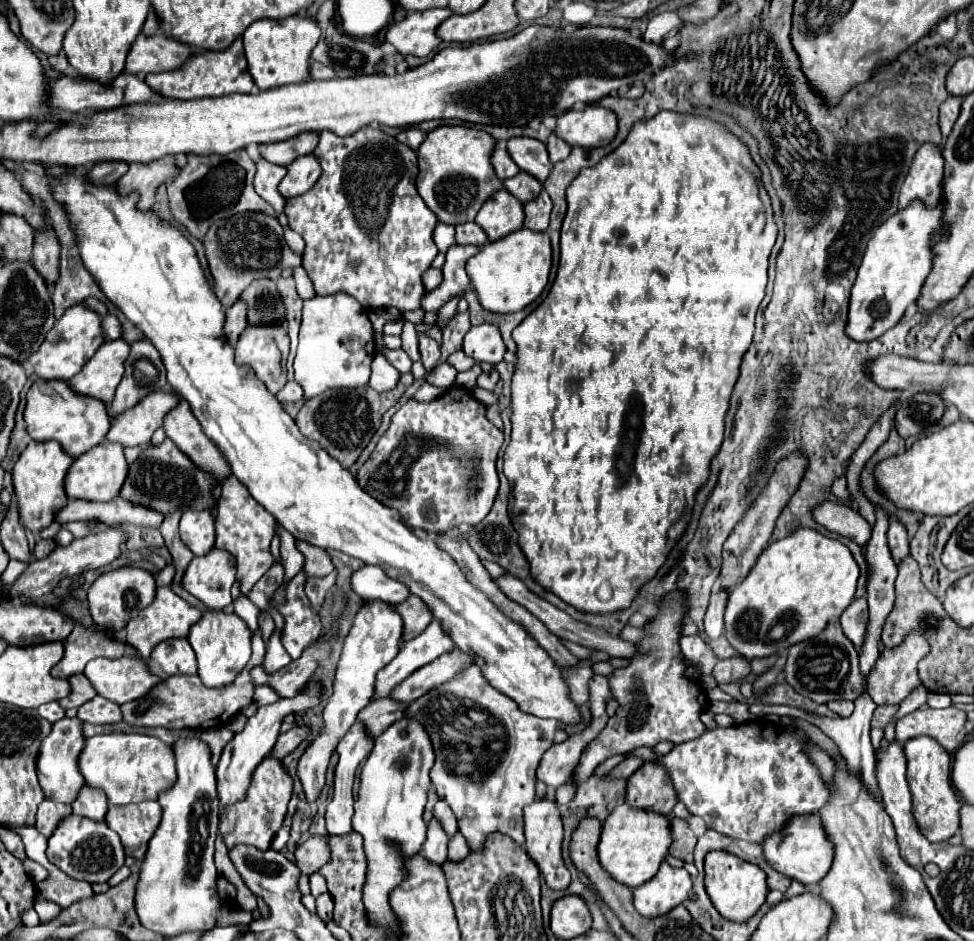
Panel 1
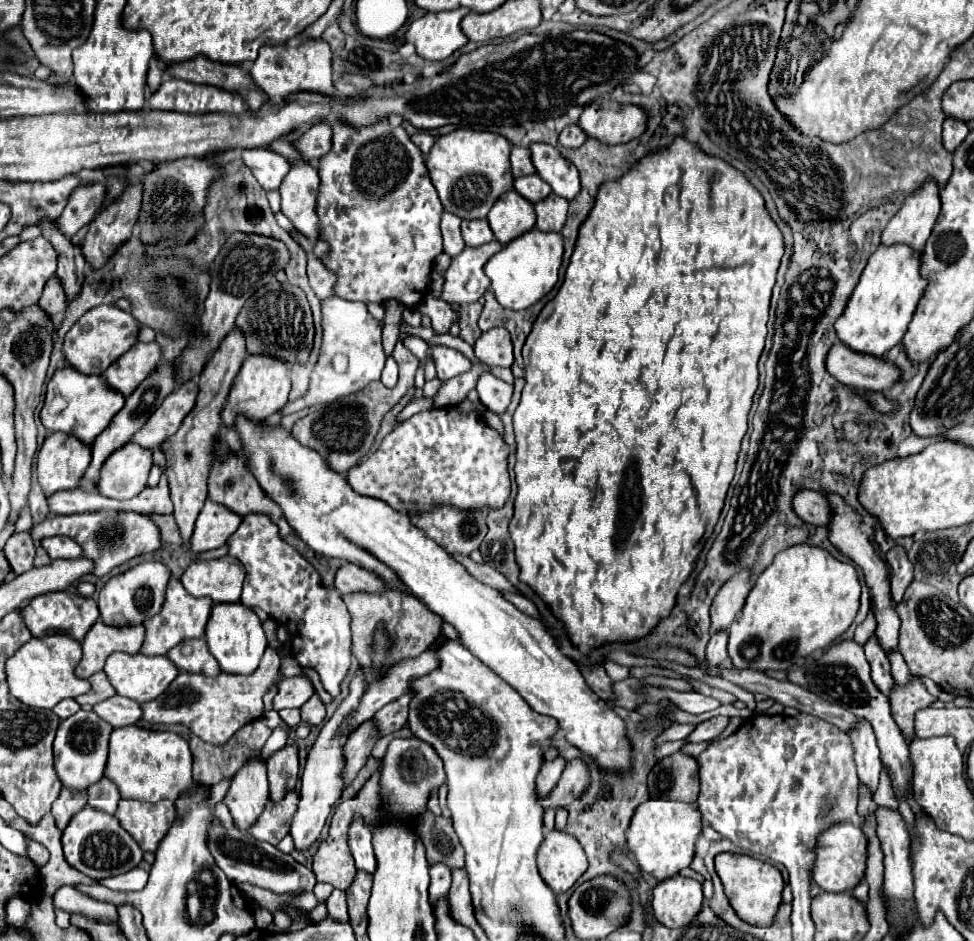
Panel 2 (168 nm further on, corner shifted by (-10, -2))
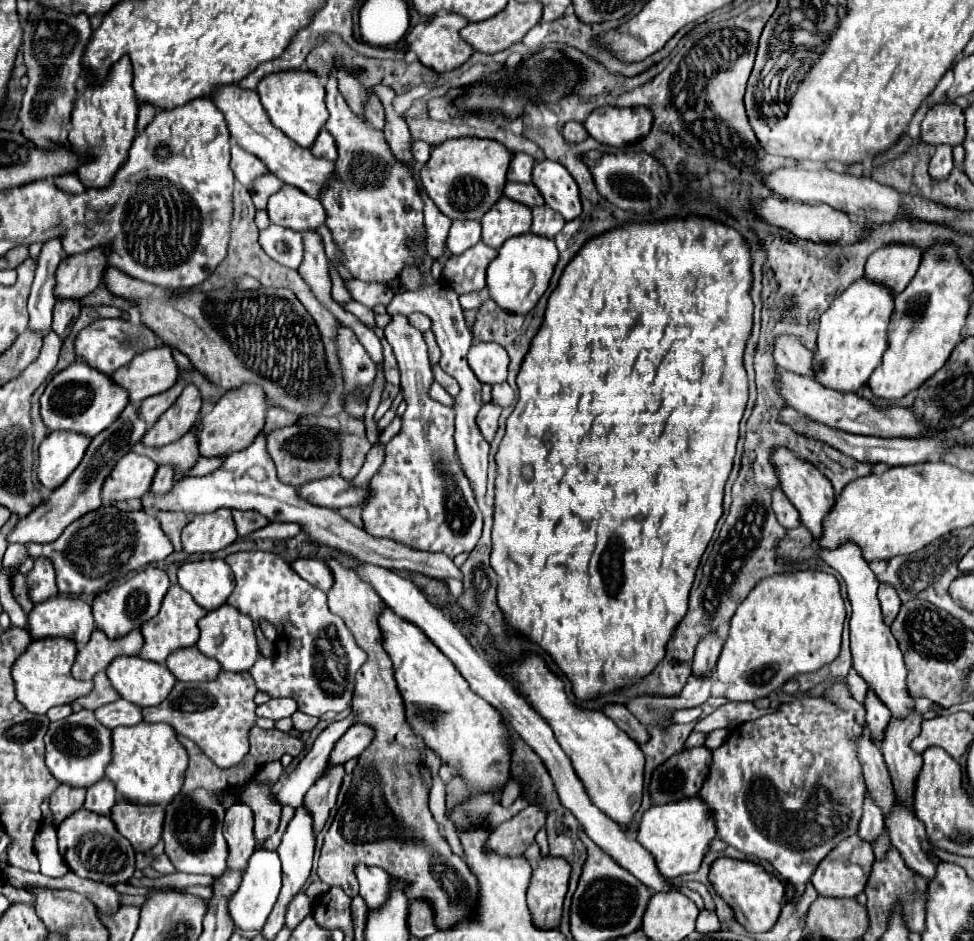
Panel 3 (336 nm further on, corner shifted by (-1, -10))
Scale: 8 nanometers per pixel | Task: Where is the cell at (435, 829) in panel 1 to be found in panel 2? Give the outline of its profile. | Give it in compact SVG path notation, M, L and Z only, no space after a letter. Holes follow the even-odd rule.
M445 862L441 864L433 864L429 868L429 874L431 874L431 886L429 886L429 900L433 902L435 898L443 898L447 892L449 892L449 886L451 886L451 870L447 868Z

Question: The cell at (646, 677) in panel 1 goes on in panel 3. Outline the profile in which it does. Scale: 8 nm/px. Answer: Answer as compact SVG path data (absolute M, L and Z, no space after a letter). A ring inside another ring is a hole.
M524 808L512 820L502 822L486 840L486 848L498 856L522 856L534 844L534 836L544 828L546 814L540 808Z

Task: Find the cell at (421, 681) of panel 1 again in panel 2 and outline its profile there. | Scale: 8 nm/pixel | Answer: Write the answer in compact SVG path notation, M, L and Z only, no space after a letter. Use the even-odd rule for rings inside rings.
M413 692L393 700L391 704L383 706L377 716L373 718L381 730L381 734L389 734L389 732L395 732L399 728L403 728L407 724L407 710L409 710L409 702L413 698Z

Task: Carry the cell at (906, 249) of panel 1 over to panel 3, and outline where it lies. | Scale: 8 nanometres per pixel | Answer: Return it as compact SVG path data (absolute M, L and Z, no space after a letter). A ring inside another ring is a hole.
M868 280L854 282L846 292L842 292L820 316L818 348L812 360L816 382L842 394L858 392L866 386L870 374L878 368L882 354L886 352L886 328L892 310L894 296L890 296L886 288L878 288L878 284L870 284Z

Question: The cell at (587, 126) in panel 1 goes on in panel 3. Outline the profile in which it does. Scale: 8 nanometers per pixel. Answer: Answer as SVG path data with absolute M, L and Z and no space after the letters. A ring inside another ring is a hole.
M602 106L588 116L584 126L588 134L598 142L608 146L622 146L644 138L650 132L652 122L654 116L646 106L636 108Z

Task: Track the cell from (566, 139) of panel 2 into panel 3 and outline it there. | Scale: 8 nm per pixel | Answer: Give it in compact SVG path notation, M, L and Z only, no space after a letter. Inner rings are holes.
M572 120L572 122L566 122L566 124L564 124L564 128L562 128L562 136L564 136L566 142L576 144L576 142L586 140L586 138L588 138L588 132L586 132L586 128L584 128L582 122Z

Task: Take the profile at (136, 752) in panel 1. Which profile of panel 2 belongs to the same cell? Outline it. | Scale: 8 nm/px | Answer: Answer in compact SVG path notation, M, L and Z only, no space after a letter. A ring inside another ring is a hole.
M137 726L115 728L109 738L109 758L105 776L117 784L121 798L141 802L173 802L193 784L189 744L173 732L155 732Z

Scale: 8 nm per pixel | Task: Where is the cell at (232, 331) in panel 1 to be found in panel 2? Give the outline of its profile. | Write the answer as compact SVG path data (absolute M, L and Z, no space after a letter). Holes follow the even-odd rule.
M235 328L233 332L229 332L223 338L219 350L205 364L201 378L199 378L199 396L197 396L195 408L187 414L187 418L183 420L177 434L171 436L169 440L165 440L165 444L161 444L165 456L167 456L167 480L169 480L171 500L175 506L173 516L179 526L181 540L185 544L191 542L197 514L207 500L207 476L209 476L209 468L213 462L213 438L219 434L221 410L225 406L225 400L229 396L229 390L237 378L237 372L239 372L245 356L247 356L245 336L239 328Z

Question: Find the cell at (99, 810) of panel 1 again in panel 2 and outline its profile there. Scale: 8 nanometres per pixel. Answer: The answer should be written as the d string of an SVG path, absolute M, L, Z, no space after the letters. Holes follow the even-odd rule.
M101 778L99 782L95 782L89 790L87 790L89 798L87 798L87 806L89 808L95 808L95 810L101 810L101 812L107 812L107 814L113 814L117 810L117 804L121 800L119 796L119 790L115 788L115 784L111 784L111 780L107 778Z

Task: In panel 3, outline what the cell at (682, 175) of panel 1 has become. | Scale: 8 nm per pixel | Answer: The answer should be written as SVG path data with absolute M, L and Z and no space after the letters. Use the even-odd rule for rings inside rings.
M690 216L688 220L666 220L660 224L628 224L624 228L610 230L598 238L592 238L578 254L576 258L566 266L558 288L552 292L542 324L542 332L534 338L534 348L530 348L530 356L526 358L526 364L522 364L522 372L518 374L518 402L514 412L510 414L506 422L506 434L500 442L500 448L496 452L496 464L498 464L498 474L494 480L494 528L492 528L492 556L490 556L490 566L494 568L498 576L498 608L502 610L506 626L512 626L516 632L526 636L530 642L540 646L550 658L556 662L556 666L566 674L566 678L572 682L572 692L578 700L594 700L600 698L608 692L616 692L624 686L638 684L642 678L646 678L658 662L666 654L666 644L684 618L688 610L688 594L696 576L696 568L700 564L702 554L706 552L706 546L716 530L716 524L722 516L722 498L724 498L724 484L730 476L732 470L732 460L736 454L736 442L738 442L738 424L742 420L746 400L748 400L748 376L742 364L742 354L744 346L752 328L752 300L750 300L750 284L752 284L752 274L750 274L750 252L744 242L744 238L728 226L722 226L718 222L706 220L706 218L696 218Z

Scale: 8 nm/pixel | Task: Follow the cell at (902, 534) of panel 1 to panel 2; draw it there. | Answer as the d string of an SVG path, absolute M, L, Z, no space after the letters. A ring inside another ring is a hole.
M893 546L887 554L889 564L893 566L893 576L891 576L891 596L893 602L901 602L905 588L913 580L913 566L907 556L907 550L903 546Z

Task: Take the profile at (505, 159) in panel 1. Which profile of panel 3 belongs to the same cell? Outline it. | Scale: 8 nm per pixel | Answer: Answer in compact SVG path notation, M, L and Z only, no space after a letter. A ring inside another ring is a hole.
M514 154L510 168L508 168L508 180L510 182L530 182L532 168L534 168L534 158L530 154Z

